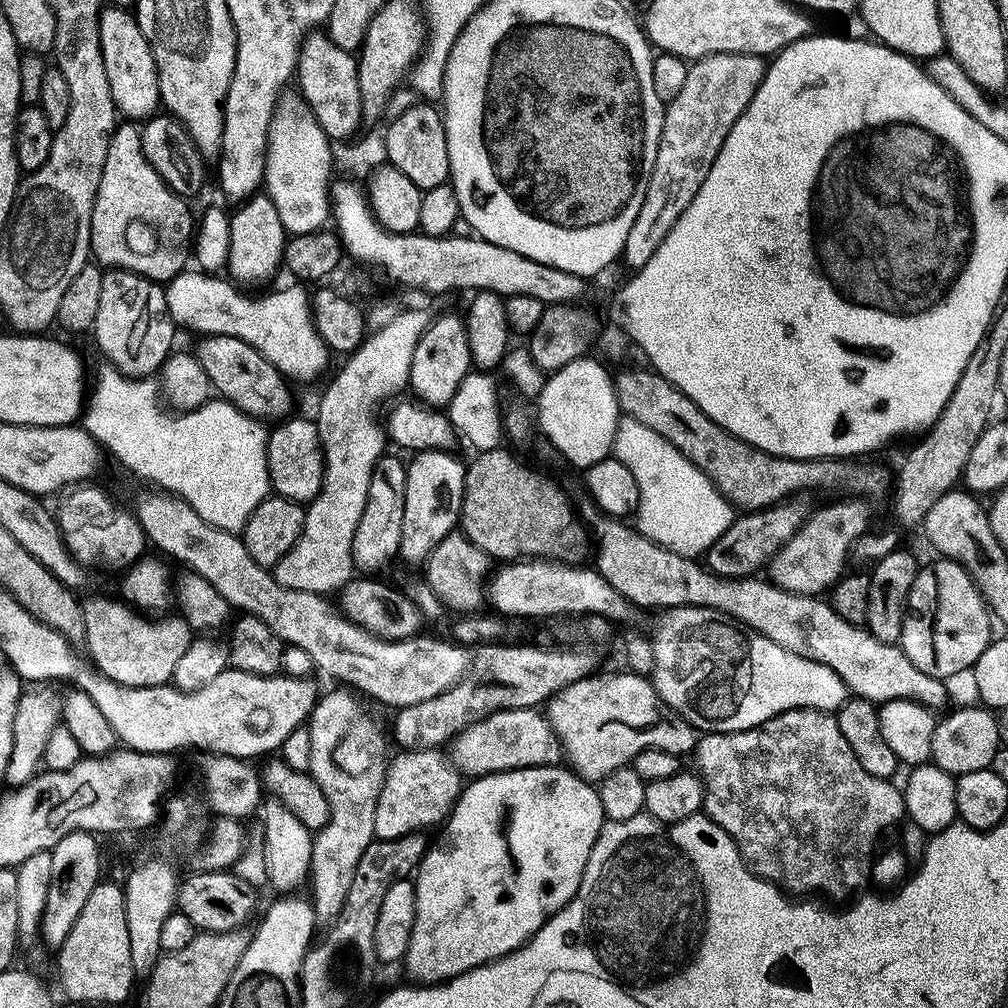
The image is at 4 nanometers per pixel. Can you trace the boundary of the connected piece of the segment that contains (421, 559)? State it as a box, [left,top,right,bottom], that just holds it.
[399,452,468,569]

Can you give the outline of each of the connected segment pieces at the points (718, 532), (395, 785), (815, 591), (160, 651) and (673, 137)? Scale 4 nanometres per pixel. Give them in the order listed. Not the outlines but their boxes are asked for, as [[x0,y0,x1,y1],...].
[[614,419,738,558],[374,750,466,840],[770,498,872,598],[83,596,192,688],[623,56,769,272]]

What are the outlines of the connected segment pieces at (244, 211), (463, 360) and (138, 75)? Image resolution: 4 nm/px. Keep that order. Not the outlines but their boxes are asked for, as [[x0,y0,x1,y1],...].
[[226,194,290,285],[410,315,474,410],[100,7,162,122]]

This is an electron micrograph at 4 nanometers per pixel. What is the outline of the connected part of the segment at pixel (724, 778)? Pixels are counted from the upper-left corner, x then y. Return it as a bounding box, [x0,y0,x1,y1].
[694,708,906,901]

